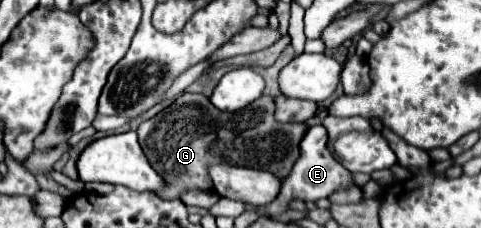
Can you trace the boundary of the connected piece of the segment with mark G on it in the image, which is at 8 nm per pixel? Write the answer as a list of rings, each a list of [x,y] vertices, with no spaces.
[[[185,92],[183,96],[179,96],[169,108],[165,108],[163,112],[159,112],[157,116],[153,116],[151,120],[145,120],[139,128],[139,144],[145,152],[145,156],[149,158],[151,168],[165,180],[165,188],[161,188],[161,192],[155,192],[161,198],[179,198],[181,192],[193,190],[193,188],[201,188],[201,190],[211,190],[211,176],[209,176],[209,164],[233,164],[233,166],[249,166],[249,168],[259,168],[259,170],[267,170],[271,174],[275,174],[279,180],[283,180],[293,164],[299,158],[299,142],[305,136],[305,132],[309,130],[309,126],[303,124],[279,124],[273,118],[275,112],[275,104],[273,104],[273,96],[259,96],[253,104],[245,106],[243,110],[229,114],[229,112],[221,112],[217,110],[207,96],[203,94],[189,94]]]

